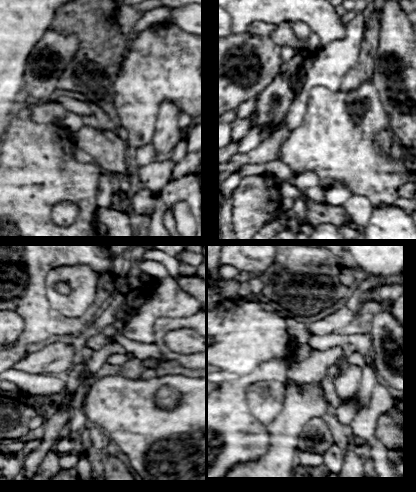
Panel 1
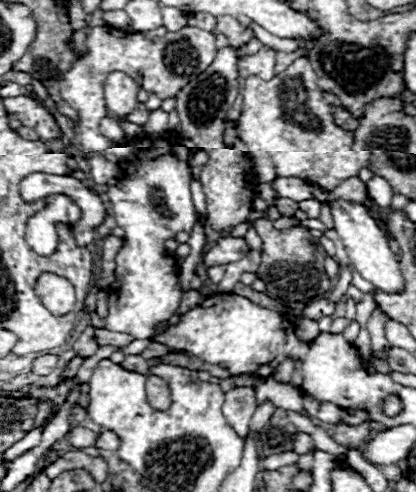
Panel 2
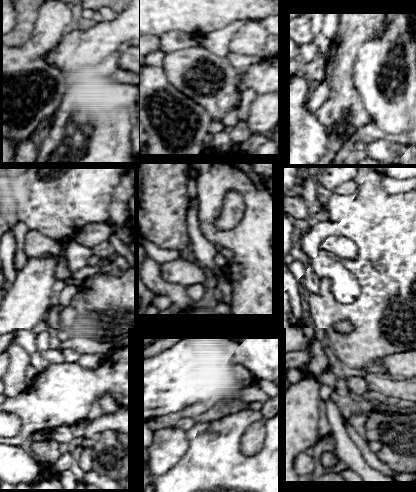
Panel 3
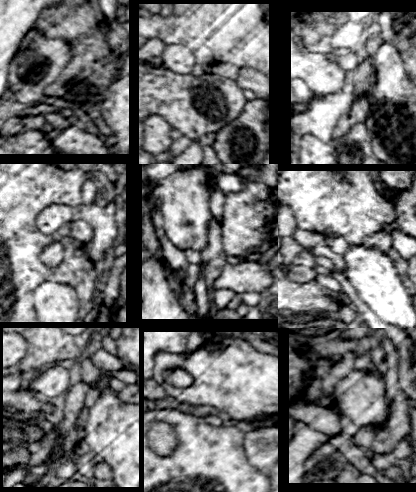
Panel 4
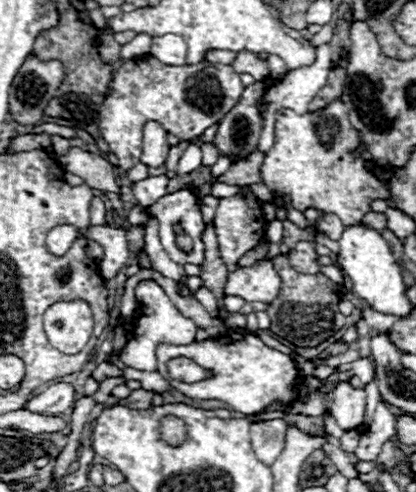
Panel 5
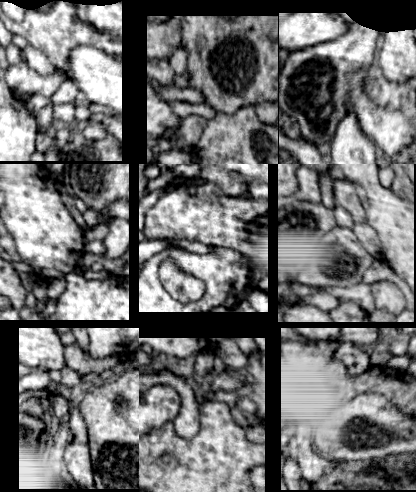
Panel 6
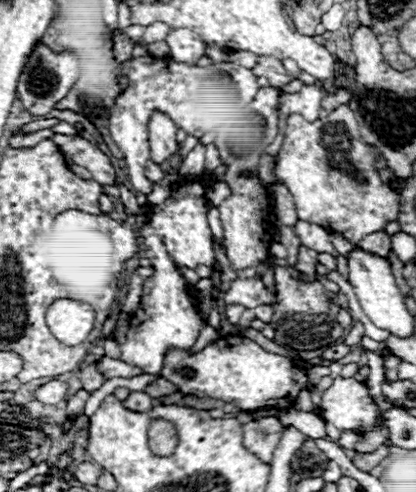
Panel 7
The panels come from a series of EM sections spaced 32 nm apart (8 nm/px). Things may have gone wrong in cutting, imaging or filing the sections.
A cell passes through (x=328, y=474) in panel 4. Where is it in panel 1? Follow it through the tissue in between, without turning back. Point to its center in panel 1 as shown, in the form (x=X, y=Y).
(x=317, y=437)

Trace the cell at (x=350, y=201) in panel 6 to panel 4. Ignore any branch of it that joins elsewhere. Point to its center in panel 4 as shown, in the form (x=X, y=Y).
(x=257, y=81)

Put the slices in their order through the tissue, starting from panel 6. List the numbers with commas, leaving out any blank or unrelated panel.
6, 3, 2, 7, 4, 5, 1

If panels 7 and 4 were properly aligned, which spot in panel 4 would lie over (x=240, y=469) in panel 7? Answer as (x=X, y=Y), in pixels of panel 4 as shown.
(x=240, y=482)

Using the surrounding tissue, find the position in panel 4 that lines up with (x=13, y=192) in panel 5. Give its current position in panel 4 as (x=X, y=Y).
(x=5, y=174)

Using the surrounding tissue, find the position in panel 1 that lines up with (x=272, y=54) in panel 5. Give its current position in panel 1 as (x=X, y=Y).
(x=311, y=28)

